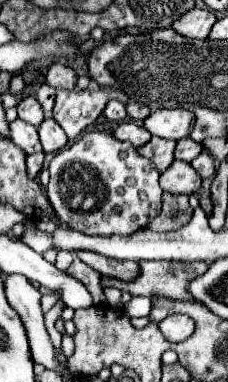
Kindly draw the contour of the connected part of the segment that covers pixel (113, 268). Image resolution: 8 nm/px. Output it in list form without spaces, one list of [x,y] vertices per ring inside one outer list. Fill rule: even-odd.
[[[74,253],[78,259],[82,259],[86,265],[90,265],[92,269],[100,271],[100,275],[104,277],[112,277],[112,279],[120,279],[120,281],[134,281],[140,275],[140,265],[138,261],[118,261],[118,259],[110,259],[110,257],[100,257],[98,253]]]

